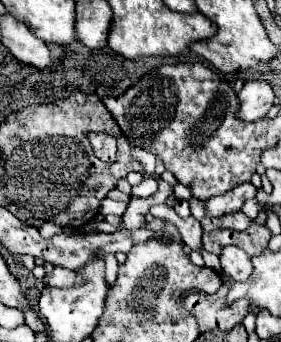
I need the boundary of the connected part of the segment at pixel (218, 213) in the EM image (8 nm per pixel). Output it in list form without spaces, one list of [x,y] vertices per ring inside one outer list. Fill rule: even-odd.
[[[241,184],[233,190],[229,190],[227,194],[213,196],[213,198],[205,200],[205,212],[211,218],[221,218],[221,216],[239,212],[245,200],[255,198],[255,192],[257,192],[257,188],[253,184]]]

